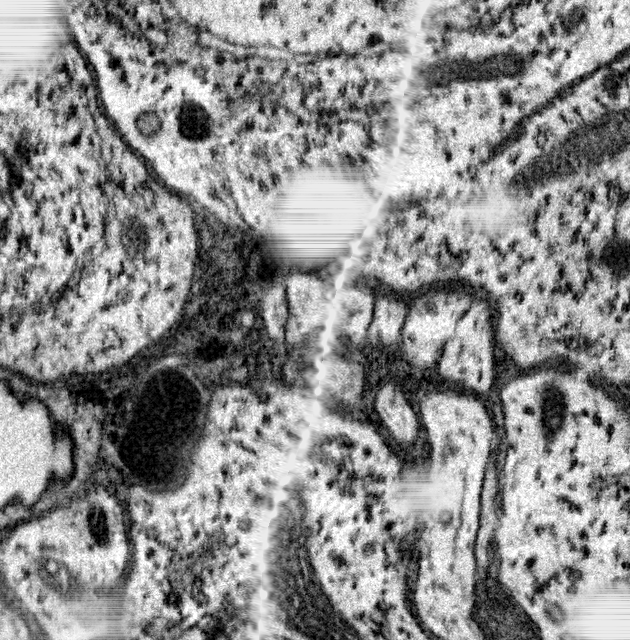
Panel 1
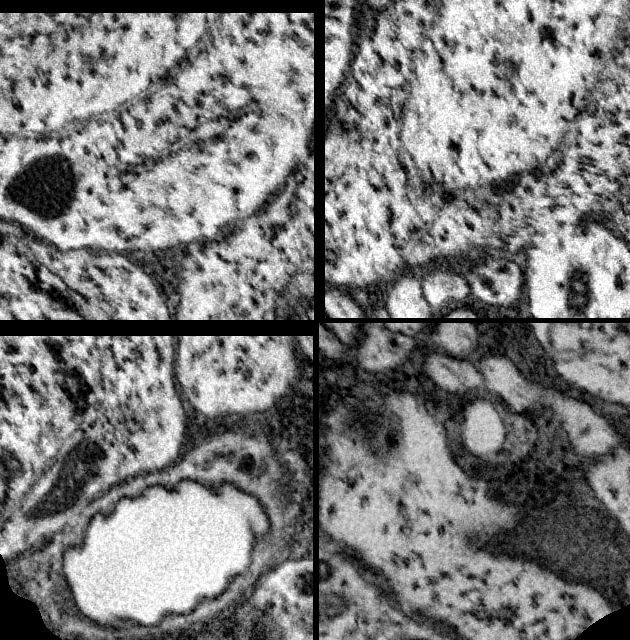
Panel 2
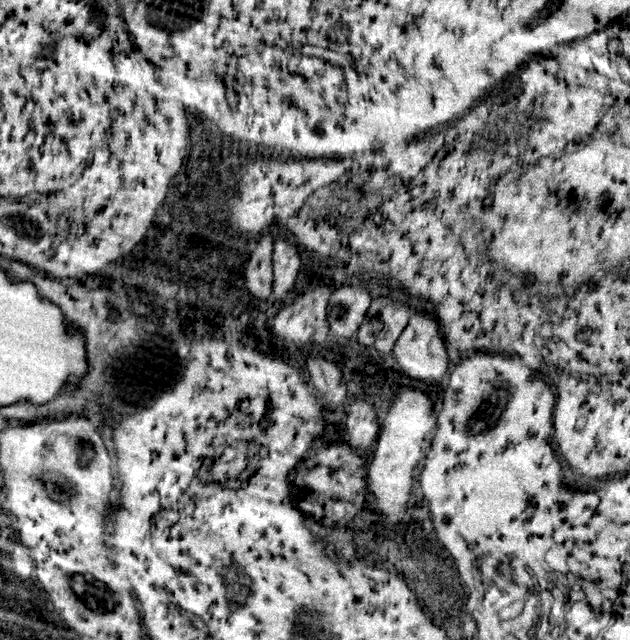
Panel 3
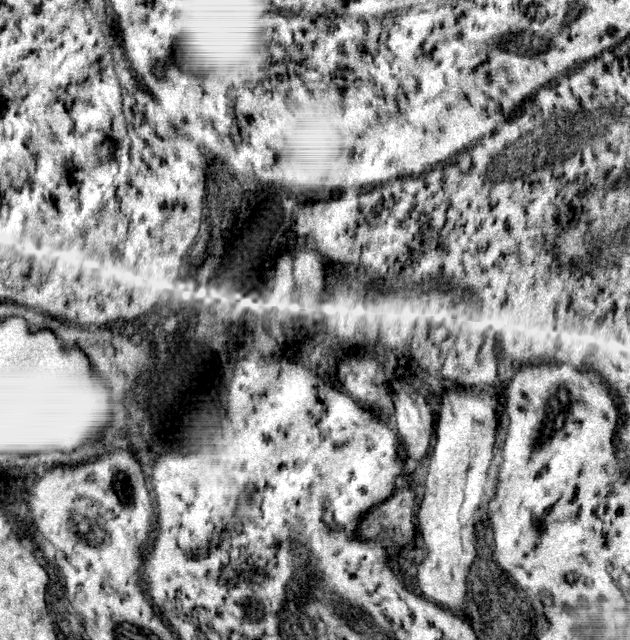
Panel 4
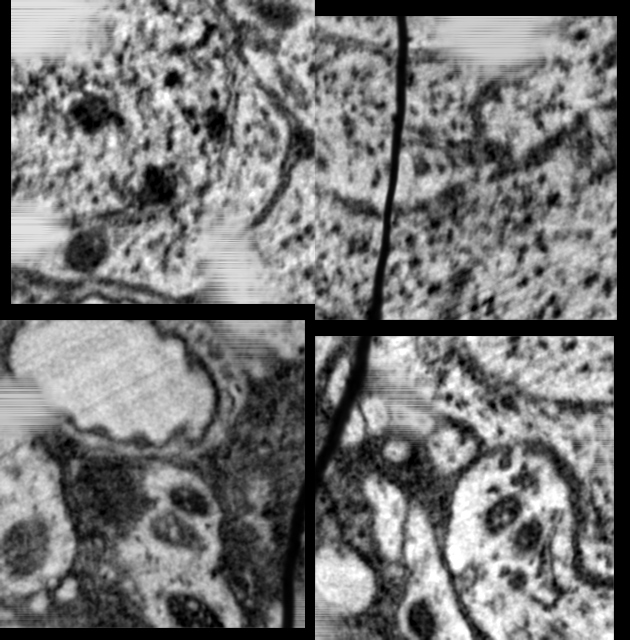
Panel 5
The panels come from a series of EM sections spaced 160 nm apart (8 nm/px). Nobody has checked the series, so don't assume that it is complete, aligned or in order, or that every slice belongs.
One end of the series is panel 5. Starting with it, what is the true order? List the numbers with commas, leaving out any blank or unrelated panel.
5, 2, 3, 4, 1

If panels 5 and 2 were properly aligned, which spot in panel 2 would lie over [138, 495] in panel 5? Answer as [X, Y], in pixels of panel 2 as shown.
[294, 605]

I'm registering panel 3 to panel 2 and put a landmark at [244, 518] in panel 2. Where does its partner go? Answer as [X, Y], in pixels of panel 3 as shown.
[100, 372]

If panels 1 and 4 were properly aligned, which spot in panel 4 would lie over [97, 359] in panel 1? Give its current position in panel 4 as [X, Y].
[110, 305]

